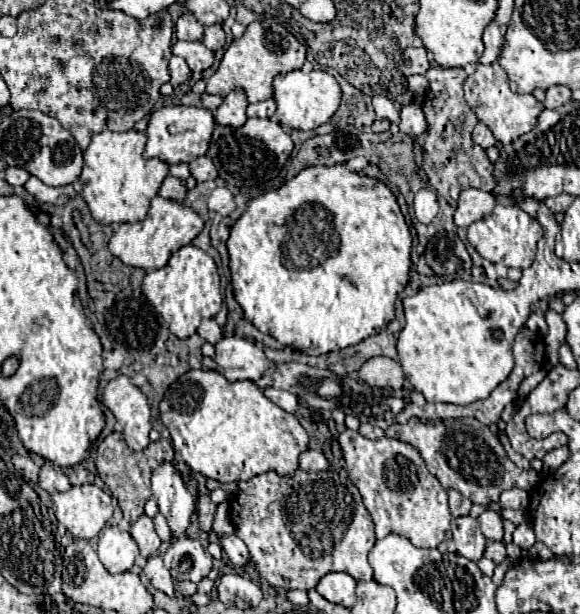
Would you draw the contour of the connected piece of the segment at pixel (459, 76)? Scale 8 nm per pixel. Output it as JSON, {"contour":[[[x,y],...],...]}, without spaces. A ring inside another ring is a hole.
{"contour":[[[432,67],[426,73],[426,79],[430,83],[428,93],[422,101],[422,111],[426,115],[426,131],[416,137],[416,143],[422,147],[424,157],[424,171],[430,181],[430,185],[442,195],[450,207],[456,207],[458,195],[462,189],[476,187],[482,191],[494,189],[494,165],[488,161],[486,153],[474,153],[474,143],[470,139],[474,125],[478,123],[474,111],[464,101],[462,83],[466,79],[464,69],[444,69],[444,67]]]}

